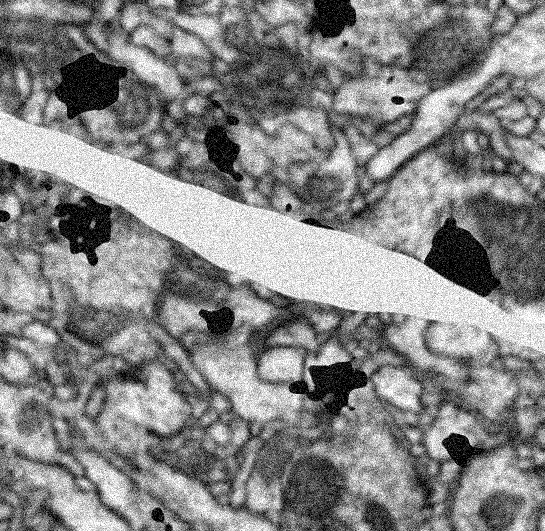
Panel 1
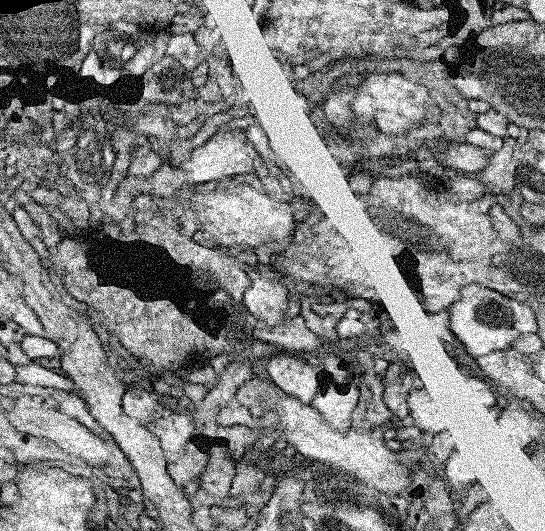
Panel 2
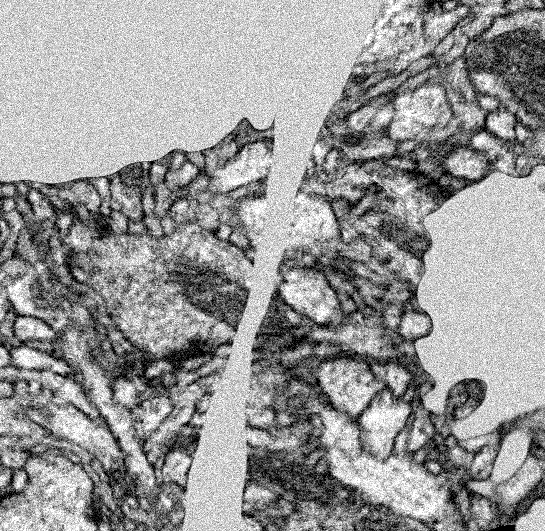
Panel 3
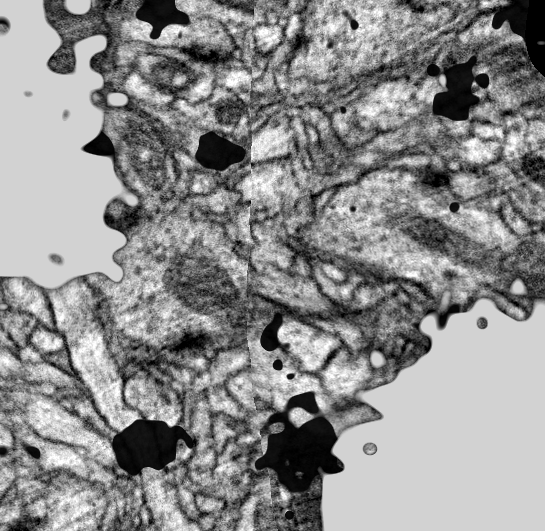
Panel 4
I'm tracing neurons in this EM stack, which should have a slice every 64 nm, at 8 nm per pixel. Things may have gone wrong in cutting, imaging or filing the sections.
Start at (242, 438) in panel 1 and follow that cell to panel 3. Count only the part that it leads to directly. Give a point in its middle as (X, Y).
(256, 497)

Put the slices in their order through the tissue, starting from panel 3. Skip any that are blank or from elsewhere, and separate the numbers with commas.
3, 2, 4, 1

